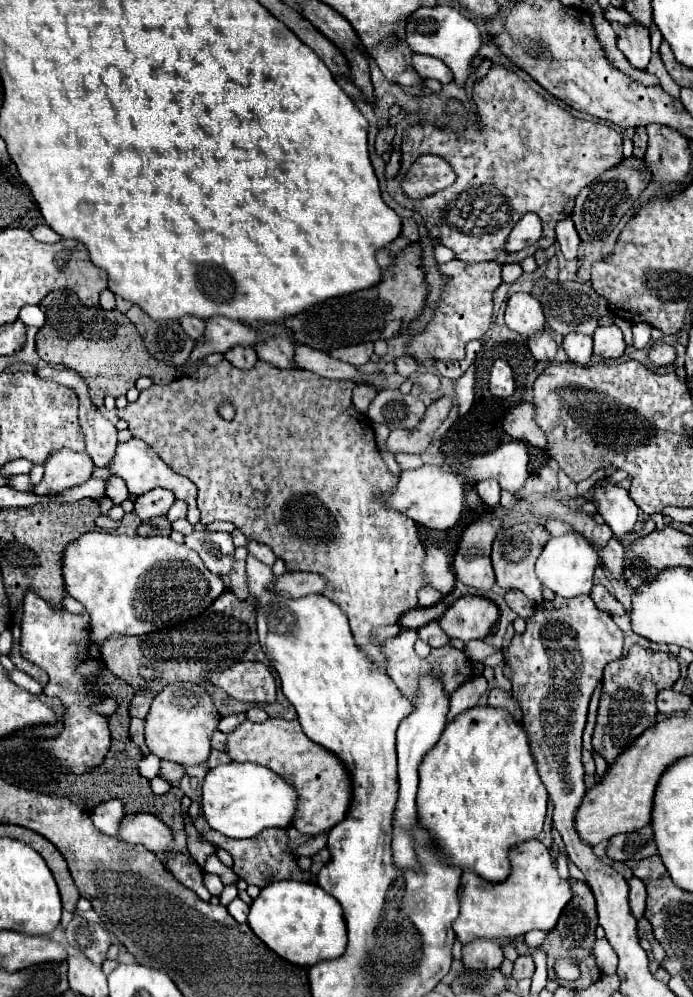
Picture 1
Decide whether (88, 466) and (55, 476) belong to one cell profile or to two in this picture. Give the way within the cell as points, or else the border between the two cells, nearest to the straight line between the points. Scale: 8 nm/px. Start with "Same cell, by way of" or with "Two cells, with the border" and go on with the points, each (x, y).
Same cell, by way of (55, 474)

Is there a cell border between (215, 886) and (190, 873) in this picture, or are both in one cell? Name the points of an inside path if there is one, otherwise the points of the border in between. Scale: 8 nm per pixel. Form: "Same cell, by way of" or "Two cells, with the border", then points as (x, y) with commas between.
Two cells, with the border (203, 872), (204, 887), (208, 889), (210, 896)

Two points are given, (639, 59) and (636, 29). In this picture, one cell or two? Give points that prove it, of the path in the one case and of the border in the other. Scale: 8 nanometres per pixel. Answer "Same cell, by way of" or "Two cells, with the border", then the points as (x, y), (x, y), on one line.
Same cell, by way of (635, 44)

